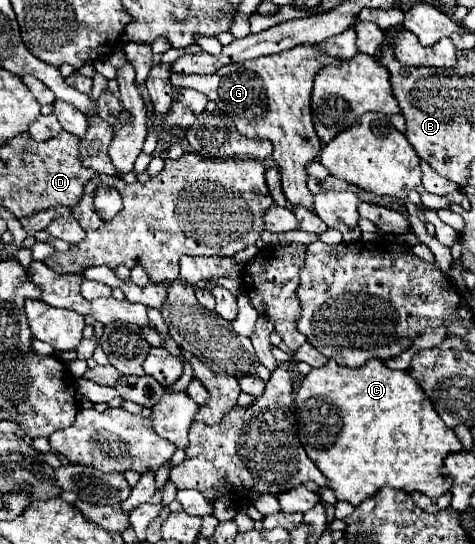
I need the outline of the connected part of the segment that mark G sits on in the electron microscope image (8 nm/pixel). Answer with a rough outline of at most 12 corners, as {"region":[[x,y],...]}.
{"region":[[286,53],[182,77],[242,135],[270,139],[286,199],[314,211],[306,167],[316,73],[340,59]]}

